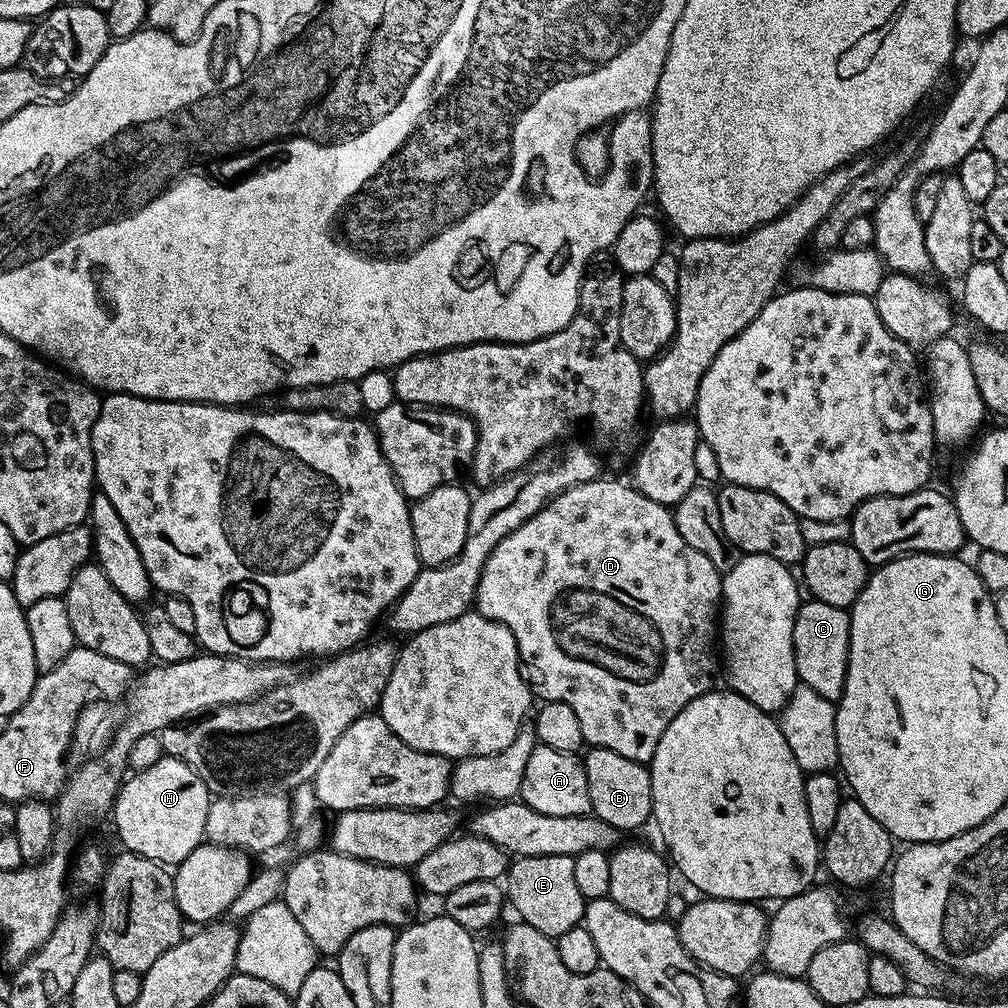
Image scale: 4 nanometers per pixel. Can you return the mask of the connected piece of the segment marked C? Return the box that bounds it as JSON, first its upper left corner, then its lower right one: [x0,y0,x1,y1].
[794,599,850,702]

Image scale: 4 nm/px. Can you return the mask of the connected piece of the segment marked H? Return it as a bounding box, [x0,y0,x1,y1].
[112,756,210,866]

